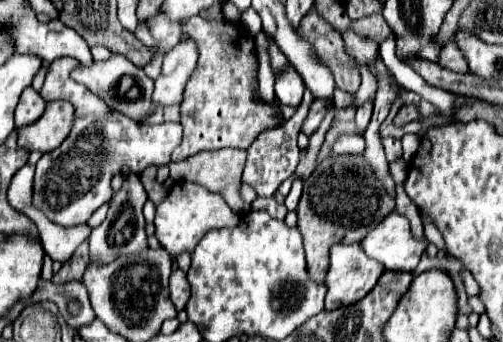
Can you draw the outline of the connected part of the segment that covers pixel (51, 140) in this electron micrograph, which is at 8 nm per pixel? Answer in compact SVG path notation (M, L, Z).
M51 101L47 103L47 113L35 125L27 125L27 129L19 129L19 137L31 145L31 151L37 149L41 153L51 153L57 149L67 135L71 133L75 119L75 109L67 101Z

